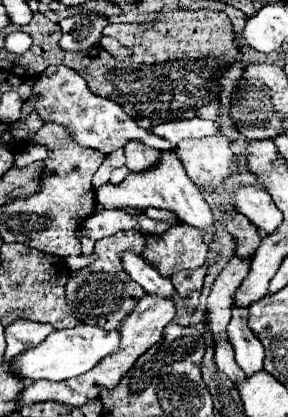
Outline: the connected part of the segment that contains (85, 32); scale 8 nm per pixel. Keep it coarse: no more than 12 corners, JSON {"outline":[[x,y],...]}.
{"outline":[[66,17],[60,21],[64,51],[98,45],[104,17]]}

